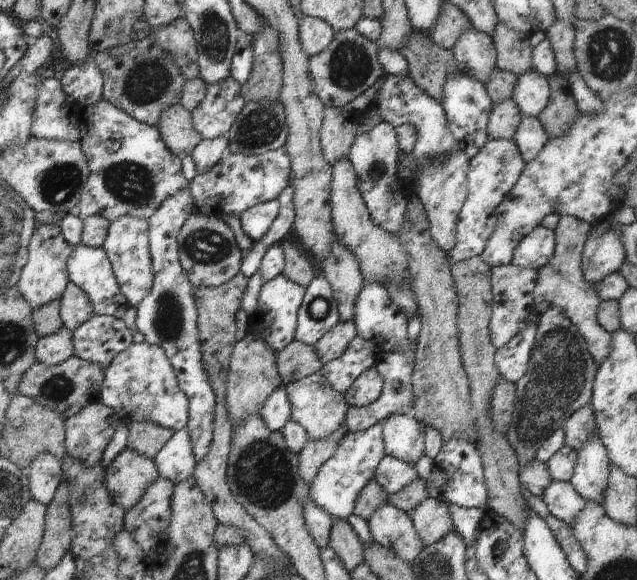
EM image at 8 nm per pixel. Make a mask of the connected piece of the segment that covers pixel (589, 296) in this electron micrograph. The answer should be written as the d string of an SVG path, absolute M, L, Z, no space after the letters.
M562 216L558 219L555 233L555 252L552 259L546 266L539 269L536 289L534 289L534 311L540 316L550 306L563 309L563 312L571 319L576 329L584 337L588 344L590 355L598 366L610 355L612 336L609 331L602 329L597 320L597 309L601 299L598 297L596 289L585 279L581 270L582 252L593 225L577 220L572 216Z

